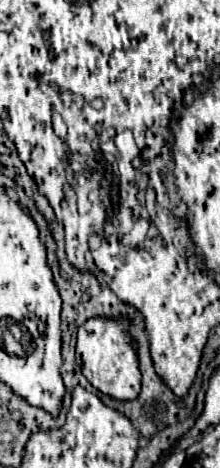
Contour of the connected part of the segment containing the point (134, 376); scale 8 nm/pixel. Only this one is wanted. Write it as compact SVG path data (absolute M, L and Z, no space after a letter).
M89 318L77 330L77 366L83 376L97 388L99 392L115 398L115 400L135 400L141 390L141 372L135 356L135 346L131 338L125 334L127 324L123 320L113 322L105 318Z

